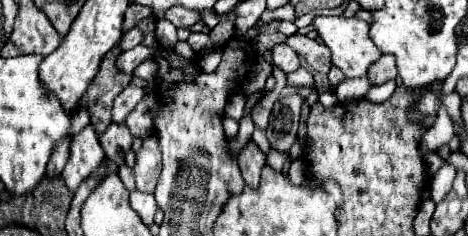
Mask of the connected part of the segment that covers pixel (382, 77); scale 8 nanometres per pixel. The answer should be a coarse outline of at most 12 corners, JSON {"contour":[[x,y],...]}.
{"contour":[[381,56],[367,72],[373,86],[397,78],[393,56]]}

